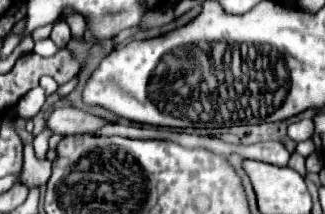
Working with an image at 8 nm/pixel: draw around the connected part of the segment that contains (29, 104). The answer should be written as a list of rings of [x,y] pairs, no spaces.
[[[40,86],[34,88],[34,90],[30,90],[22,98],[22,104],[16,106],[16,116],[20,116],[20,118],[34,118],[42,110],[44,100],[46,100],[46,96],[44,96],[44,90]]]

